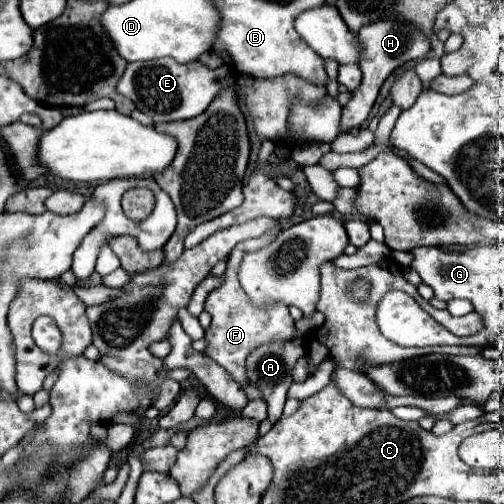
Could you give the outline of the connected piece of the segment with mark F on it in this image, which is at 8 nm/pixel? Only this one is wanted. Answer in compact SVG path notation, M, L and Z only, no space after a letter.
M273 229L269 233L265 233L259 239L247 239L243 243L239 243L231 253L229 253L229 261L227 261L227 271L225 271L225 283L211 291L207 301L205 301L205 311L211 313L213 321L209 325L209 329L205 331L205 355L211 357L213 361L217 361L221 367L225 367L229 371L229 375L243 387L245 395L249 401L253 399L263 399L259 387L253 387L253 383L249 383L247 375L245 375L245 361L249 357L249 353L253 353L257 347L265 345L265 343L273 343L273 341L291 341L293 339L293 319L289 315L289 309L283 305L275 305L269 309L259 309L255 307L249 297L243 293L239 281L237 281L237 271L239 271L239 263L243 259L245 253L261 249L265 245L269 245L275 235L279 233L279 229Z

